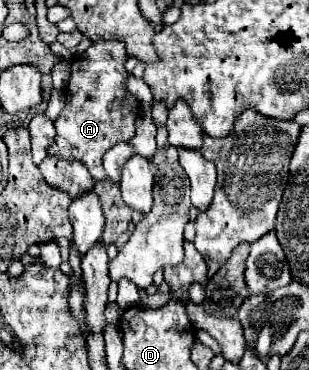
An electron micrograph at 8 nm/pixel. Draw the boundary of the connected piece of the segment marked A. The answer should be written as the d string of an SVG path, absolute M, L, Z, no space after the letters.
M97 40L71 62L71 78L65 90L67 102L61 116L55 120L57 136L49 154L81 160L89 168L93 180L107 180L103 154L117 142L125 142L135 134L139 110L137 98L127 90L129 72L125 70L125 62L128 58L123 42Z

